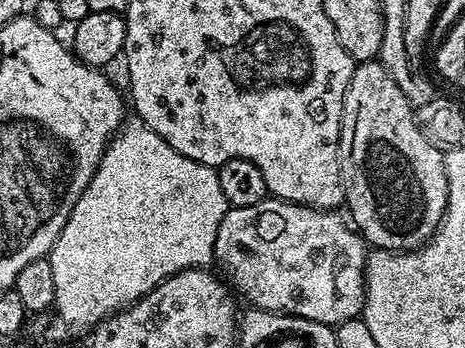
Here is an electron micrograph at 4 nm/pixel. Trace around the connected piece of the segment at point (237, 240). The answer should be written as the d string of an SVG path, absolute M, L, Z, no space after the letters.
M266 199L251 207L230 208L217 228L213 256L216 264L221 264L220 272L226 278L233 277L232 288L238 294L241 292L252 308L311 319L330 327L339 326L353 317L361 317L361 308L365 305L367 256L366 242L348 224L341 222L339 214L276 199Z

